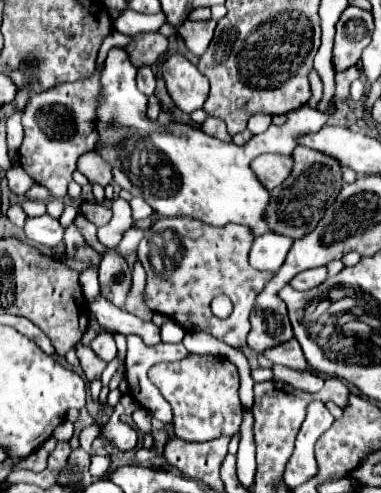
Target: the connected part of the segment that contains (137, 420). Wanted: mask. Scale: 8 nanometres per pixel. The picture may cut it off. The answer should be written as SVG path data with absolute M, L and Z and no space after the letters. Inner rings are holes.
M138 408L132 415L134 423L137 425L139 430L144 434L151 434L152 433L152 425L151 425L151 418L152 415L148 413L143 408Z

